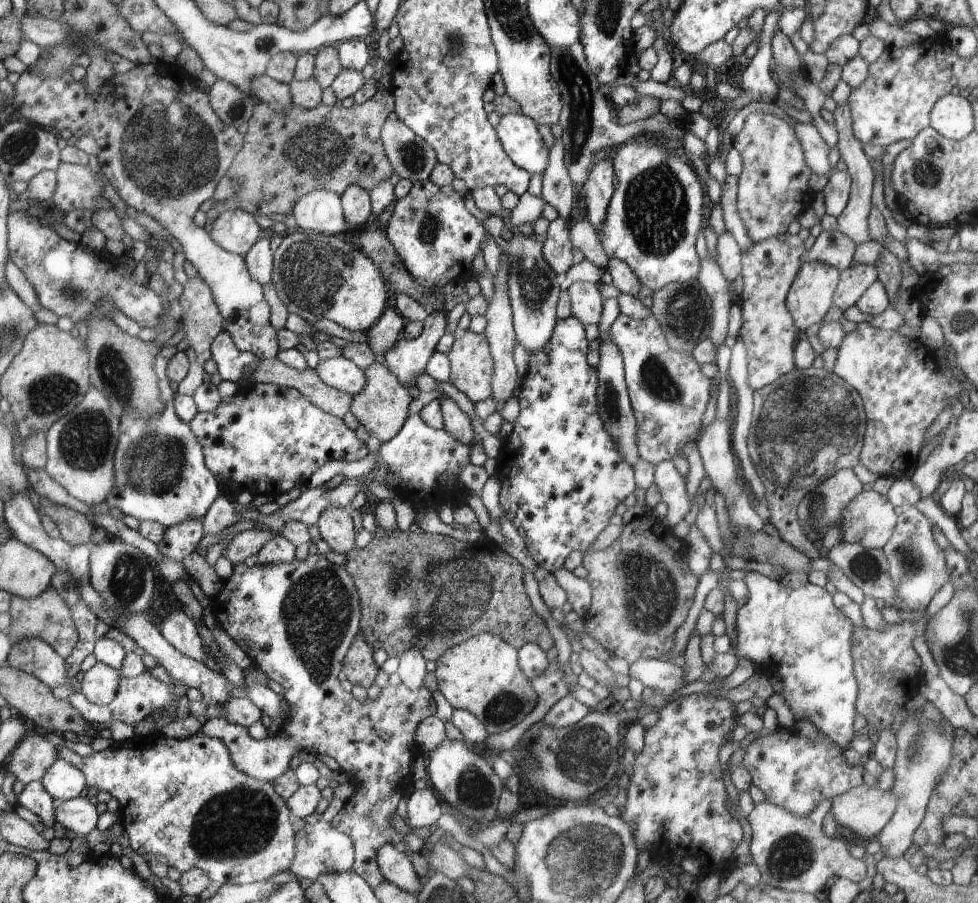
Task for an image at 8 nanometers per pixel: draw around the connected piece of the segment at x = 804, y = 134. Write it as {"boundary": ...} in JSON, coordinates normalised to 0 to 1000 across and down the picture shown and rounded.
{"boundary":[[[814,136],[811,143],[819,157],[823,178],[829,189],[847,197],[850,187],[849,179],[847,179],[849,164],[838,152],[834,140],[830,136]]]}

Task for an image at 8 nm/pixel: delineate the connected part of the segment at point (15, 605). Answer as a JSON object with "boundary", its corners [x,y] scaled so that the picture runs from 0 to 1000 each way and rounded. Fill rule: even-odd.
{"boundary":[[[52,648],[43,658],[35,662],[22,662],[11,659],[8,680],[11,691],[6,701],[14,711],[27,707],[39,707],[48,711],[64,730],[73,726],[74,718],[81,711],[81,698],[78,694],[77,682],[69,664]]]}

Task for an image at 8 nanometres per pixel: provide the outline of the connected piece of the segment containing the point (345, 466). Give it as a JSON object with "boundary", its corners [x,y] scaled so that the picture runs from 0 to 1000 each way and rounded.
{"boundary":[[[421,458],[416,463],[409,478],[400,488],[393,489],[390,496],[387,496],[387,501],[380,501],[374,507],[360,509],[360,512],[335,509],[317,526],[313,538],[317,542],[328,539],[345,525],[356,530],[367,529],[384,520],[384,516],[393,514],[397,523],[407,532],[405,534],[407,542],[401,543],[410,550],[416,551],[422,559],[425,556],[444,556],[446,560],[448,556],[452,556],[454,543],[460,544],[465,536],[462,534],[458,540],[456,538],[458,529],[462,529],[464,525],[470,525],[470,520],[474,520],[474,516],[481,514],[481,496],[483,496],[481,492],[472,489],[460,477],[454,474],[446,476],[445,473],[438,472],[428,458]]]}

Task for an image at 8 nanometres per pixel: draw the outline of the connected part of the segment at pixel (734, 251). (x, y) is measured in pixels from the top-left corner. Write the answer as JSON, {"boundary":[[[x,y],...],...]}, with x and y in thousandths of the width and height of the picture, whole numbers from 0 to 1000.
{"boundary":[[[744,257],[733,262],[733,278],[731,289],[737,297],[739,307],[748,313],[757,306],[760,292],[758,291],[760,279],[753,265]]]}

